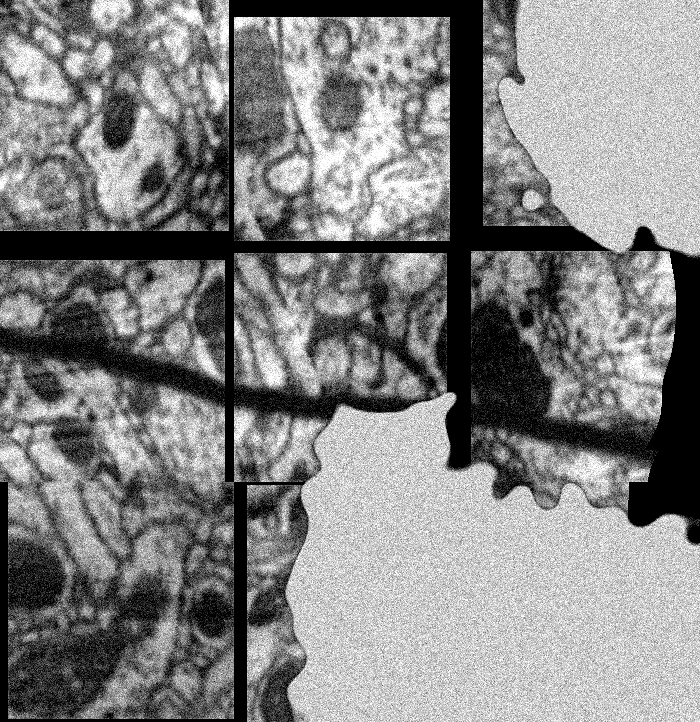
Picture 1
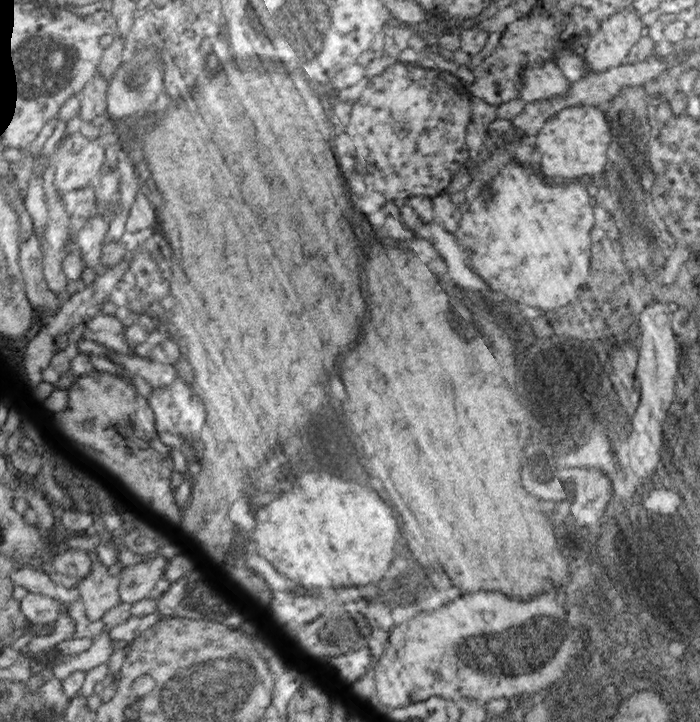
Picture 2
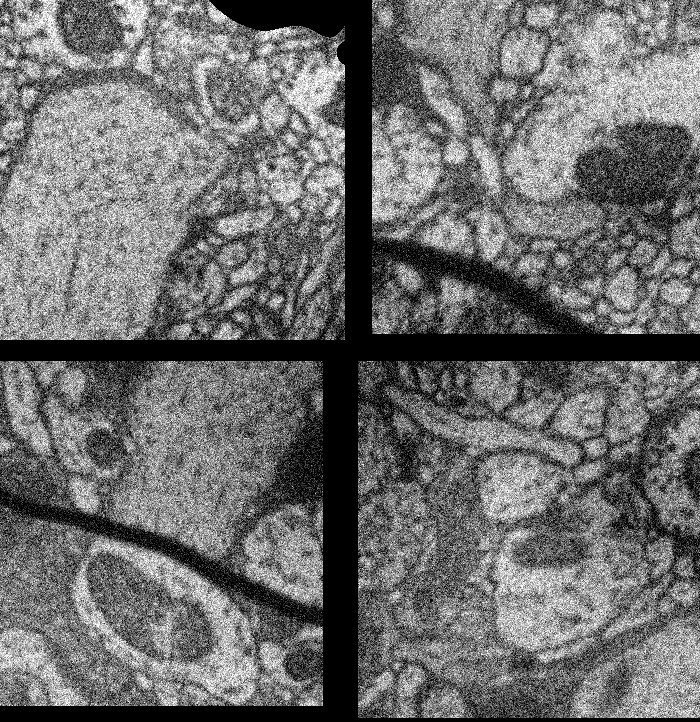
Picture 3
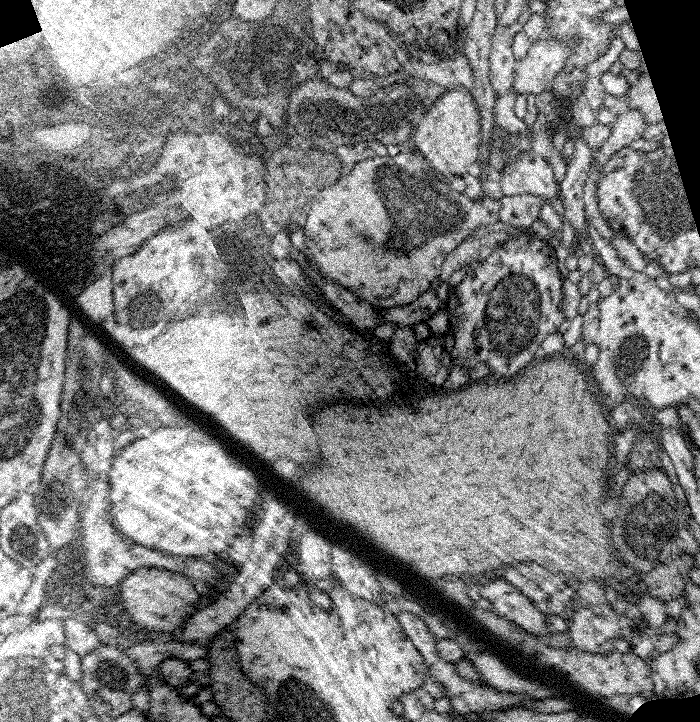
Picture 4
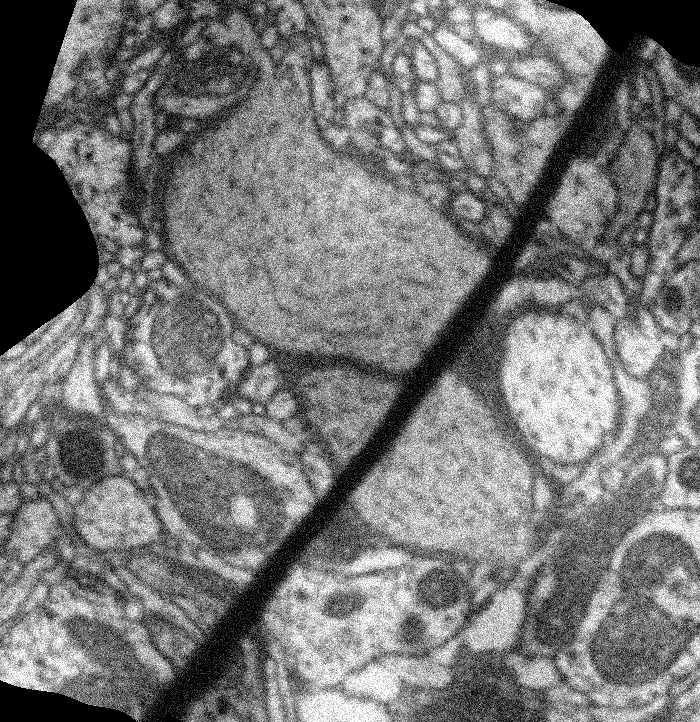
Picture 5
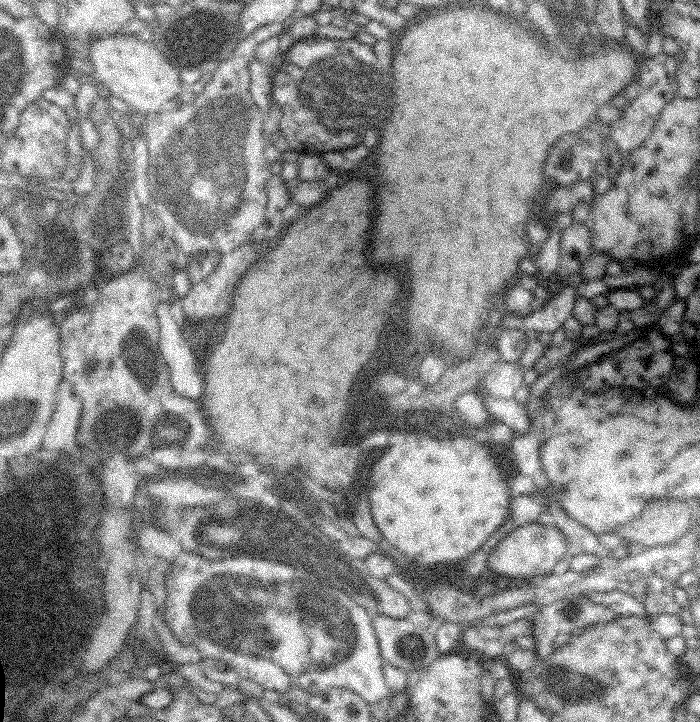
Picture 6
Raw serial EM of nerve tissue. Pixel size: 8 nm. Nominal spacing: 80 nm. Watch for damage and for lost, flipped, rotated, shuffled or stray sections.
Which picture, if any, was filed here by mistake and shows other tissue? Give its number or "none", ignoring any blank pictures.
1

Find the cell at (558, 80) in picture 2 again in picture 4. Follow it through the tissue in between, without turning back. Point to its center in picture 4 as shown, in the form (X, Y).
(529, 173)

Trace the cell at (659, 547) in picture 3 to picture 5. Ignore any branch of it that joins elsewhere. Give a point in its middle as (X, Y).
(264, 424)

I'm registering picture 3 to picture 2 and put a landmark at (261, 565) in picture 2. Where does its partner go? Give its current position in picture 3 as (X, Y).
(421, 209)

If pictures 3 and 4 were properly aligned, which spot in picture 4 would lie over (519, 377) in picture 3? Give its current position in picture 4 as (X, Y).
(534, 97)

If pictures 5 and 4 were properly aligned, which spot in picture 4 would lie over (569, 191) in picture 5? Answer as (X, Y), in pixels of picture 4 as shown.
(280, 650)

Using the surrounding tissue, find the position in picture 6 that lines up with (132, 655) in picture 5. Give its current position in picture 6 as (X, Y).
(8, 98)

